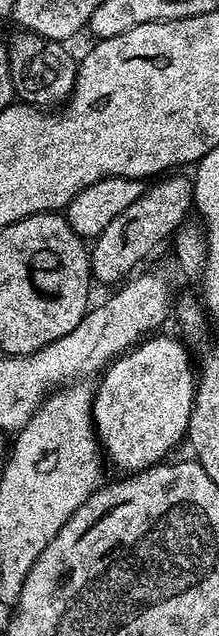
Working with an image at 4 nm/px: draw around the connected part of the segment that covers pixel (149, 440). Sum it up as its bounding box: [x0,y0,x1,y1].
[92,334,197,473]

